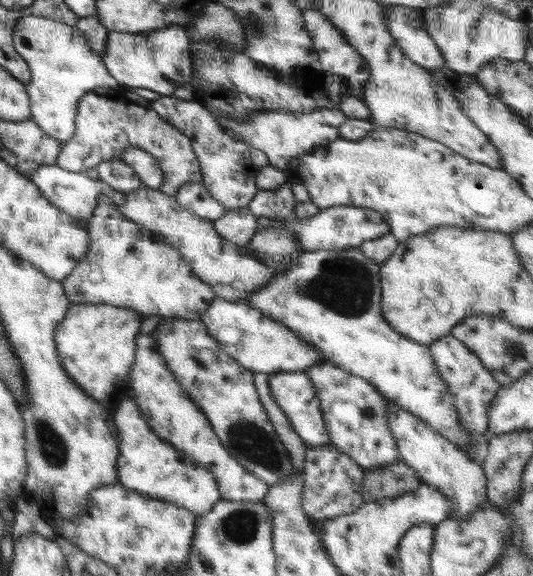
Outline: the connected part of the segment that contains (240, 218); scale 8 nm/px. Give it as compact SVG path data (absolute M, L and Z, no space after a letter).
M247 207L229 209L222 218L211 222L221 238L237 245L247 245L256 236L259 225Z

